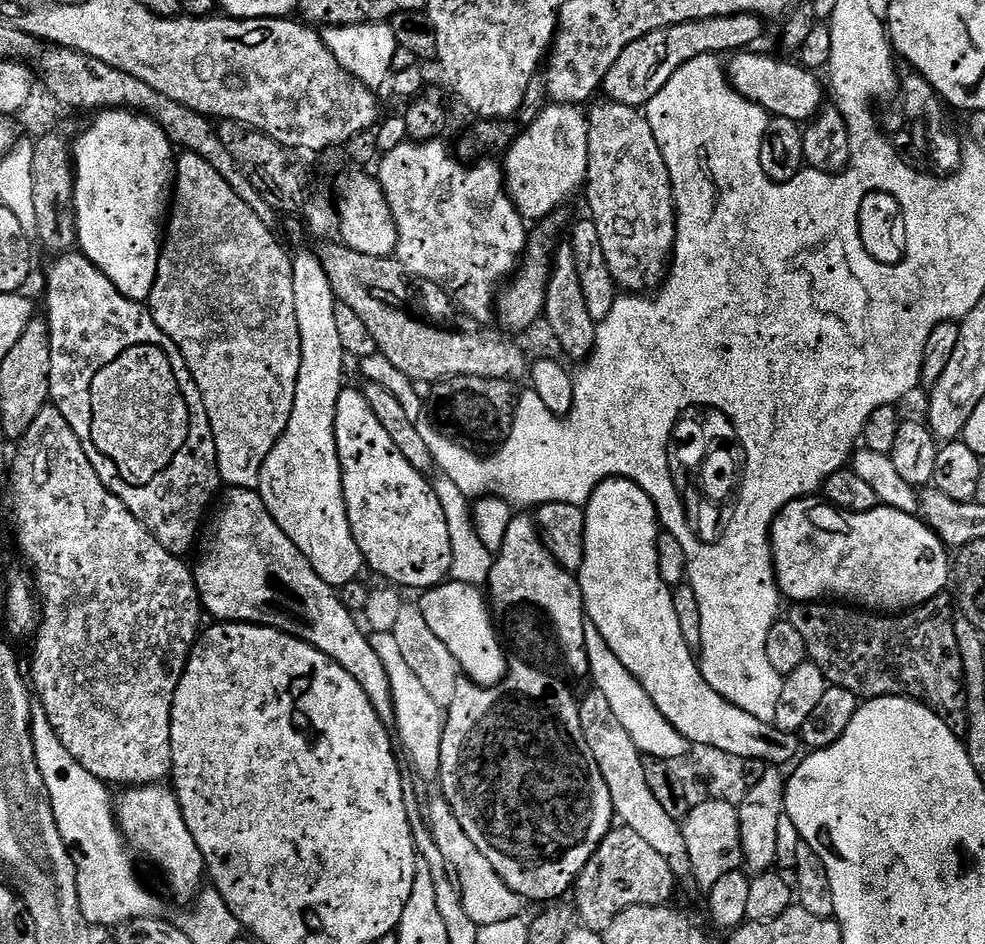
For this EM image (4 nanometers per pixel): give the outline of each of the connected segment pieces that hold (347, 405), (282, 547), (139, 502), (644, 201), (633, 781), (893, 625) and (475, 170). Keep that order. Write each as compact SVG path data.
M359 387L342 390L334 430L346 510L365 565L401 589L427 590L445 583L452 551L440 496L428 485L429 477L410 466L394 446Z
M228 488L223 496L212 524L212 541L205 546L200 561L194 564L203 611L220 622L276 628L322 650L322 654L338 662L366 690L366 698L370 698L370 706L374 706L380 721L391 725L396 719L396 702L392 698L388 671L382 666L382 658L378 658L361 621L357 617L356 621L351 610L336 597L337 589L318 578L306 554L286 538L257 489Z
M79 250L66 252L55 257L56 260L48 268L48 289L44 292L44 304L48 307L46 319L50 334L50 404L57 408L70 422L70 430L78 434L78 442L82 442L82 450L86 450L86 458L94 466L98 478L119 500L152 532L170 554L181 558L196 544L199 526L194 524L190 514L171 514L157 507L143 505L143 497L136 495L135 486L126 482L116 469L110 458L104 460L105 454L97 449L97 441L93 439L93 381L110 362L114 362L120 354L126 354L131 345L143 345L160 348L160 344L168 344L168 352L172 352L174 342L154 322L151 311L141 301L126 298L90 262Z
M605 99L604 104L593 103L592 112L588 117L588 179L586 193L588 192L588 208L591 220L598 226L598 238L602 242L602 254L606 254L606 266L610 266L610 274L614 278L617 289L628 294L644 294L649 290L659 289L668 275L672 263L672 251L676 245L676 199L672 197L672 183L670 170L666 170L666 158L662 158L662 150L658 150L658 142L654 138L654 130L650 130L647 115L641 109L615 104L613 100Z
M592 690L585 700L579 701L582 735L586 737L594 762L598 762L598 770L602 770L602 778L606 778L606 787L610 790L612 811L615 819L623 827L634 830L653 850L658 850L662 858L666 858L666 866L670 866L672 875L677 878L691 877L690 850L686 850L686 838L681 825L666 809L654 799L650 786L646 783L645 757L634 746L634 738L622 727L622 722L614 715L610 702L606 702L606 694Z
M951 595L935 596L920 607L899 614L873 614L840 602L796 602L791 607L792 613L787 613L786 618L802 634L809 661L817 664L831 687L850 690L850 694L864 700L906 696L937 712L955 736L962 738L968 732L968 699L956 633L958 616Z
M443 139L406 142L402 146L398 146L398 150L383 153L382 159L379 161L378 167L380 166L380 172L378 171L378 179L382 190L386 194L386 202L390 206L392 217L398 230L398 242L396 243L394 256L395 259L406 266L406 270L413 272L417 278L429 280L437 284L441 290L452 297L456 307L460 311L464 312L467 316L474 317L480 325L484 326L489 323L488 319L491 316L493 319L494 305L497 303L498 293L501 291L502 285L521 267L530 239L530 228L524 217L516 211L512 199L508 197L504 169L497 161L496 164L492 161L495 159L484 158L469 166L465 161L457 158L454 155L453 149L451 147L448 149L444 143Z

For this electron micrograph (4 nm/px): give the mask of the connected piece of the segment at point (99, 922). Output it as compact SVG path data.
M42 710L32 713L32 741L38 770L42 770L51 806L55 810L55 820L74 860L82 916L94 928L115 928L142 917L161 917L164 908L161 900L142 884L133 862L128 858L130 854L116 821L111 789L90 774L86 766L76 761L70 750L58 742L58 734L54 734L54 726L50 726Z

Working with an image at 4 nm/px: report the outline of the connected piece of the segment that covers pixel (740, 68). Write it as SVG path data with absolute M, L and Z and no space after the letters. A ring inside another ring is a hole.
M758 51L738 52L727 61L728 78L736 92L766 109L769 117L790 118L795 124L803 125L819 116L826 104L826 88L823 83L820 85L820 80L816 77L819 75L799 63L787 64L784 60L763 56Z

